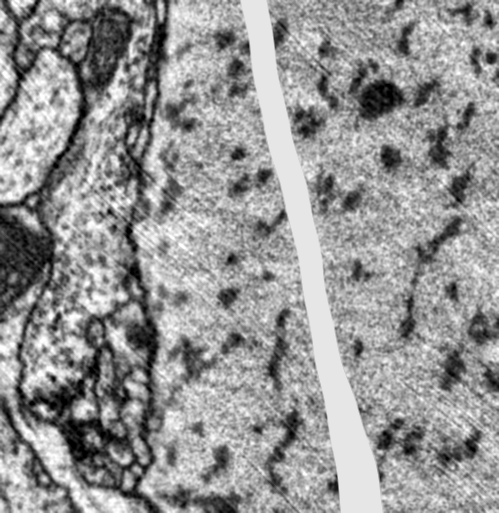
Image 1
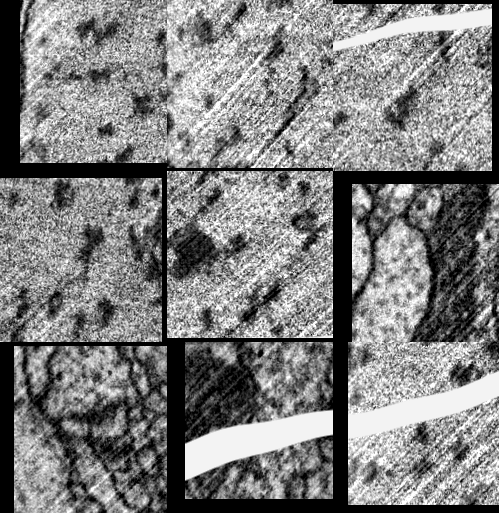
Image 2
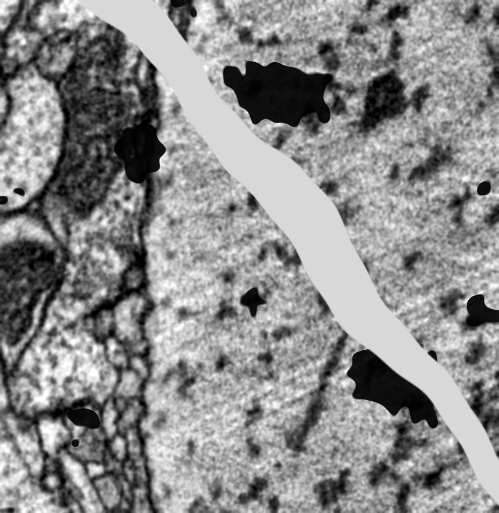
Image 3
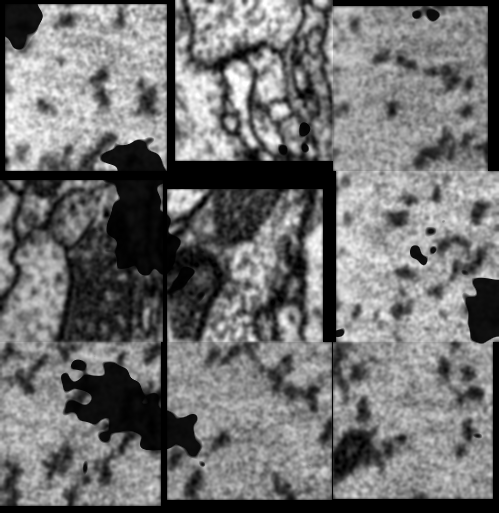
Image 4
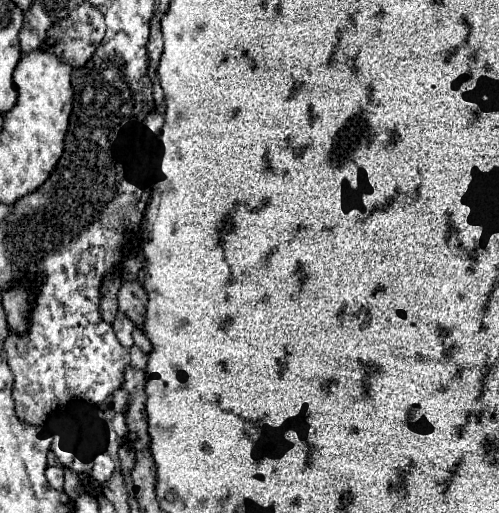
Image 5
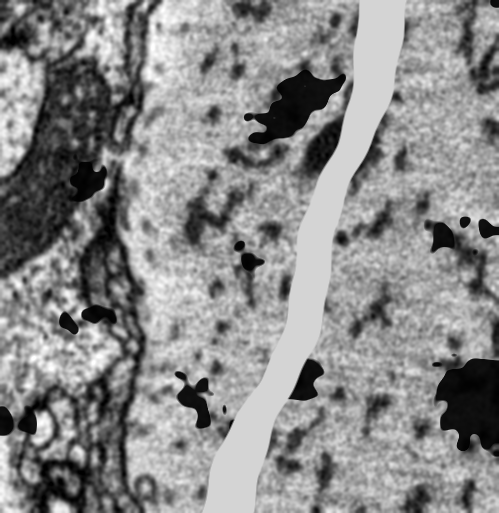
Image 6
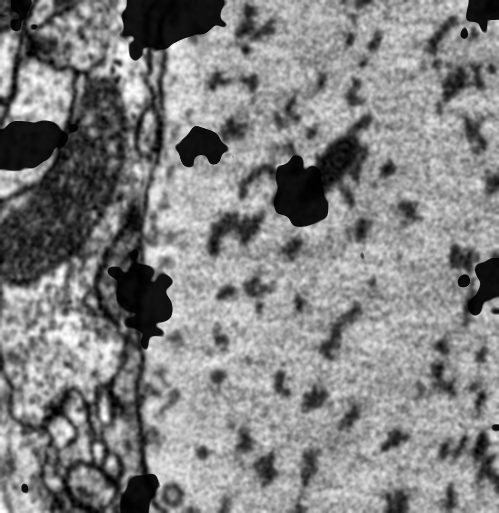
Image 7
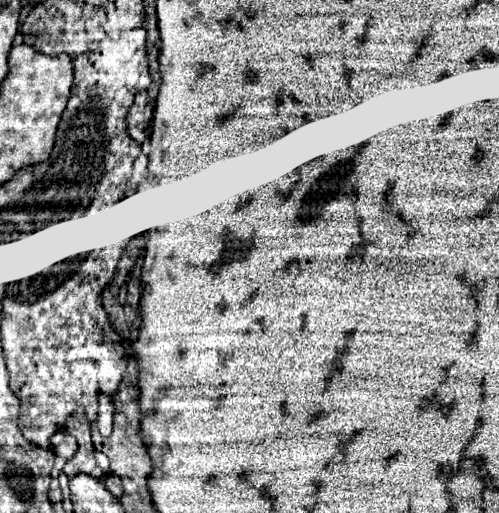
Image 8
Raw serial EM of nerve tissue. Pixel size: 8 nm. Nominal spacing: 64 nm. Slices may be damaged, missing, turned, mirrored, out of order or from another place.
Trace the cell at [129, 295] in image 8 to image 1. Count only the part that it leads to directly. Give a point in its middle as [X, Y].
[126, 331]

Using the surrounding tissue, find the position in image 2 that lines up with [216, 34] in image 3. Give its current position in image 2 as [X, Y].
[54, 33]

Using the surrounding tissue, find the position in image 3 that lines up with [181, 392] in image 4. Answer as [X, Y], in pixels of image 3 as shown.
[366, 219]

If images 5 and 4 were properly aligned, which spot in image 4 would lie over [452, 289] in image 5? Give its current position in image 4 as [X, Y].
[284, 447]

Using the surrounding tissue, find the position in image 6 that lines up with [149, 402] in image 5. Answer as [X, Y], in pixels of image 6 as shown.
[135, 398]

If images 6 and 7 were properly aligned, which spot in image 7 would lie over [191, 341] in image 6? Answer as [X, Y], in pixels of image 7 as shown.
[195, 342]

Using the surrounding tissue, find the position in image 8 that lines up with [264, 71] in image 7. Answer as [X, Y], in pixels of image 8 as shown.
[257, 49]

